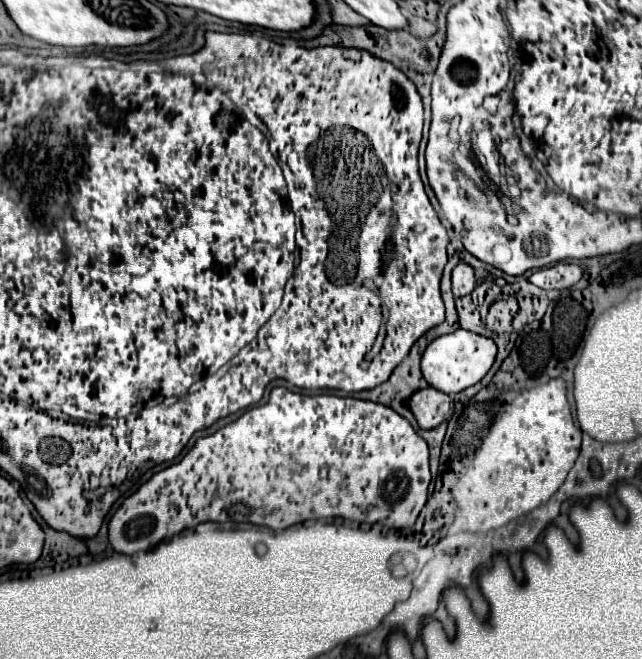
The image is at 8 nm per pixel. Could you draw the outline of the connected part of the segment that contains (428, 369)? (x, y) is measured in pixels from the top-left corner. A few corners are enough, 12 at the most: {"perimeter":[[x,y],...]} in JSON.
{"perimeter":[[457,331],[427,345],[425,381],[447,395],[479,383],[493,339]]}

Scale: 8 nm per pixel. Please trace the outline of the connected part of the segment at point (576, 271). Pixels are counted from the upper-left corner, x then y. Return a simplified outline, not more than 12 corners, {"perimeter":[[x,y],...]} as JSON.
{"perimeter":[[555,263],[529,281],[545,291],[569,289],[583,271],[575,263]]}

